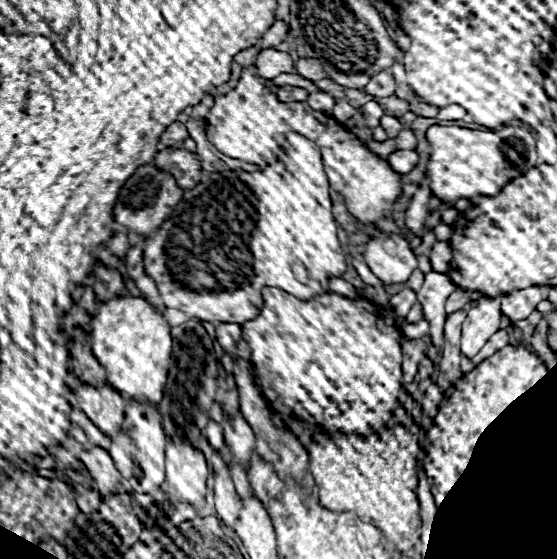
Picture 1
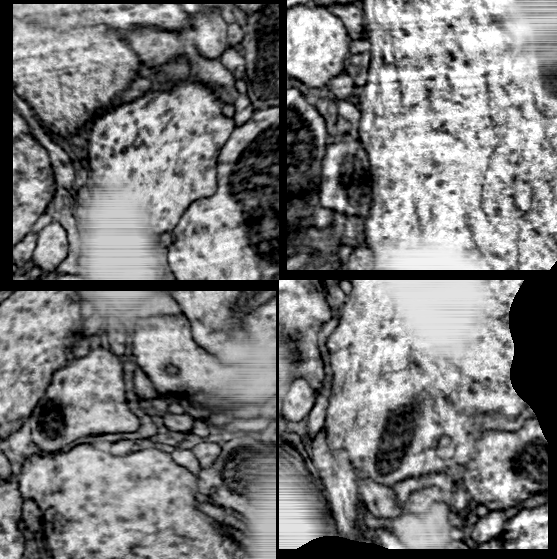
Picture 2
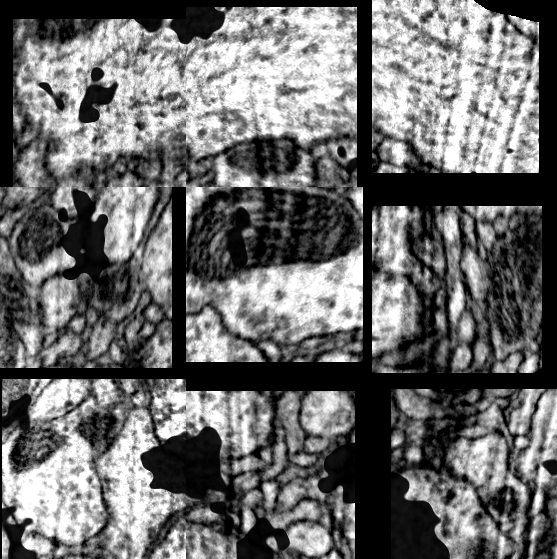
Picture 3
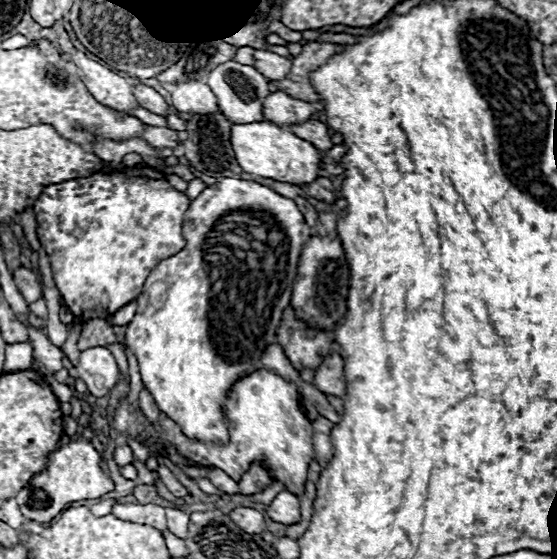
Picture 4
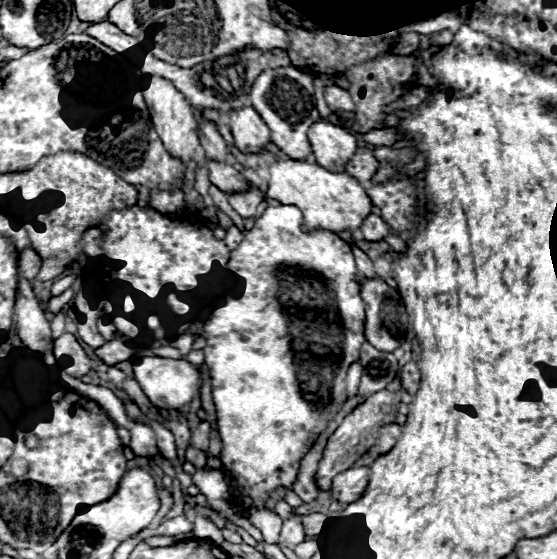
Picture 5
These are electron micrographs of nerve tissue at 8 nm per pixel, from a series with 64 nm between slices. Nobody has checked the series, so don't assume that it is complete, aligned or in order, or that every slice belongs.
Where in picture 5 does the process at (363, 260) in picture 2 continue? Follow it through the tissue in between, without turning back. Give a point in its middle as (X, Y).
(410, 376)

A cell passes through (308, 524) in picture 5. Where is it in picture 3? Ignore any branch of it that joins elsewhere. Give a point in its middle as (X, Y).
(467, 225)

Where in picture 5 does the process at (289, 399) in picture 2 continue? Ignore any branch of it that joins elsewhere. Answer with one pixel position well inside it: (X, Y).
(349, 487)

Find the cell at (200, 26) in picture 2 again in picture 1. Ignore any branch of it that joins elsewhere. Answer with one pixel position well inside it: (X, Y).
(238, 435)

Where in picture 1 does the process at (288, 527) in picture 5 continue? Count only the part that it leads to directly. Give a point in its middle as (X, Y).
(309, 68)

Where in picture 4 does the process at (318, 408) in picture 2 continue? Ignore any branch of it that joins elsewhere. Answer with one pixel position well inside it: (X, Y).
(287, 549)

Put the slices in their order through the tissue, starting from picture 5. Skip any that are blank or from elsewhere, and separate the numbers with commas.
5, 3, 4, 1, 2

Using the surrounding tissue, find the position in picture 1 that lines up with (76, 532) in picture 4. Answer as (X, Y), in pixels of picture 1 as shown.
(490, 96)

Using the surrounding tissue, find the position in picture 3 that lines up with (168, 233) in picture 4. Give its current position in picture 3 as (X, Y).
(197, 328)

